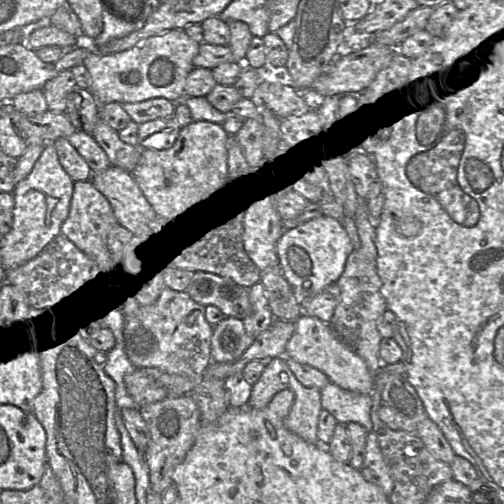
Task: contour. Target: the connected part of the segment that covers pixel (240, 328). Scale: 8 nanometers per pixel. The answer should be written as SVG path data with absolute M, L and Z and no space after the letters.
M224 317L213 327L212 361L224 363L237 359L253 342L244 328L243 320Z

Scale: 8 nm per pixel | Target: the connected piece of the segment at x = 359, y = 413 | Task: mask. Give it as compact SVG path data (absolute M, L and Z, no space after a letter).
M333 383L324 386L320 393L322 408L327 410L339 424L355 422L363 426L367 433L372 432L370 394L344 390Z

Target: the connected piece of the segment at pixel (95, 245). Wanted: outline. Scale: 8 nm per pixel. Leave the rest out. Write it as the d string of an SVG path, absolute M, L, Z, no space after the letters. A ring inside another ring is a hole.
M90 180L74 182L69 214L61 225L60 234L86 254L97 268L103 267L109 262L109 257L105 250L105 242L110 231L116 225L119 224L110 203L92 182Z

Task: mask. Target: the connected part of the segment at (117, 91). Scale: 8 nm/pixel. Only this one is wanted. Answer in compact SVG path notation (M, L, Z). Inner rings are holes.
M184 29L164 31L164 34L139 41L132 48L100 56L90 54L83 61L91 75L90 92L100 106L118 103L137 103L151 98L175 101L189 97L184 93L185 81L194 68L192 61L200 43L191 39Z

